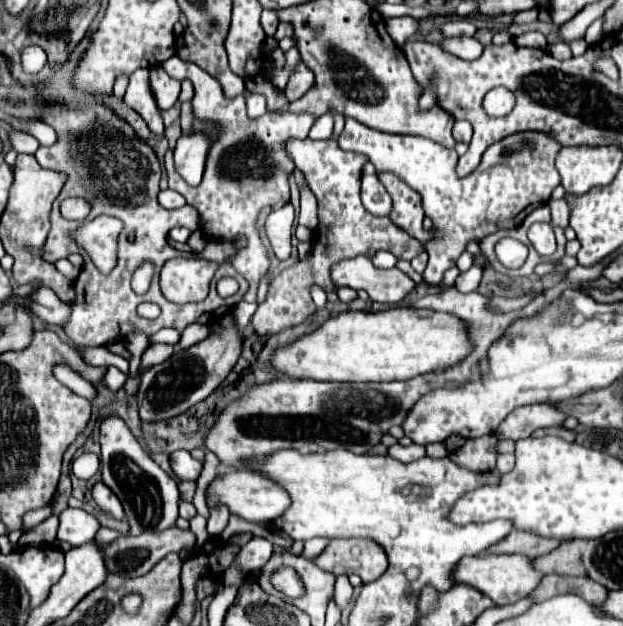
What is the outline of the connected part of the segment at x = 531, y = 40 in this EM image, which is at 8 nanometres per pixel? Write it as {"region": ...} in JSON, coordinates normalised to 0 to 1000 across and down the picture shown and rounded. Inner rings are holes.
{"region":[[[856,50],[856,53],[843,53],[843,56],[836,56],[836,59],[827,59],[823,62],[830,72],[843,72],[843,75],[862,75],[862,78],[872,78],[875,75],[875,59],[868,56],[868,53],[862,53],[862,50]]]}

